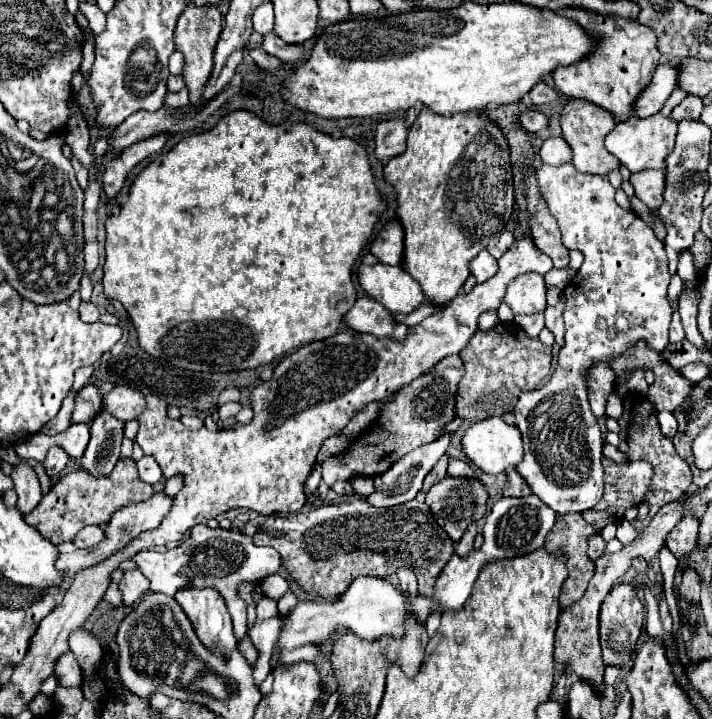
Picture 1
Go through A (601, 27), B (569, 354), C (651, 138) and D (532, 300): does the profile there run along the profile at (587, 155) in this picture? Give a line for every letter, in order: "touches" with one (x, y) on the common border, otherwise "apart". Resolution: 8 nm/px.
A: touches (596, 105)
B: touches (586, 173)
C: touches (606, 146)
D: apart

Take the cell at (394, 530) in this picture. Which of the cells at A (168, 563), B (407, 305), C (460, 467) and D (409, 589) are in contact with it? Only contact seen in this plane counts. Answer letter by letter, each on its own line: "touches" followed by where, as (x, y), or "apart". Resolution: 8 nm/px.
A: touches (270, 547)
B: apart
C: touches (447, 467)
D: touches (414, 573)

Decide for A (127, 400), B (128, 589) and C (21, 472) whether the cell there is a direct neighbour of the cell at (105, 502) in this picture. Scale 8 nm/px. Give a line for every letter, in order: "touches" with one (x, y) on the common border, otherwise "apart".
A: apart
B: apart
C: touches (36, 506)

